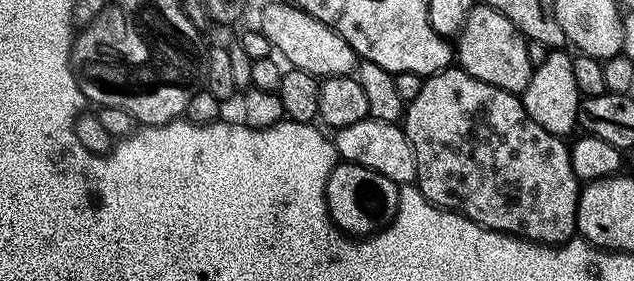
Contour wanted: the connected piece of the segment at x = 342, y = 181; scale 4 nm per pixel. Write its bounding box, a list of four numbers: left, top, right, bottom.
[326,161,399,236]

